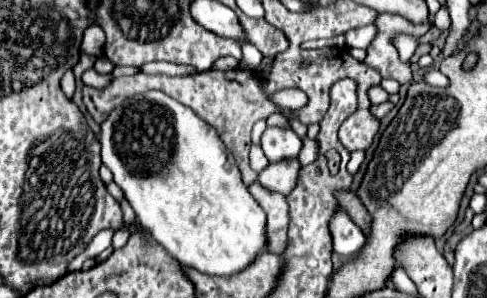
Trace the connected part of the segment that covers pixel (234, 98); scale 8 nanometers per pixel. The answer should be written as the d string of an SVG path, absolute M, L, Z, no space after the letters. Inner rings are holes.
M206 70L206 72L196 72L190 76L164 76L164 74L136 74L136 76L122 76L122 78L114 78L110 86L102 88L102 90L94 90L94 88L86 88L84 86L84 104L90 112L90 116L100 124L108 112L120 104L120 100L128 98L128 92L148 92L148 90L162 90L168 96L172 96L174 100L190 106L204 122L208 122L210 126L214 126L220 134L220 138L224 140L226 148L234 154L238 168L242 172L242 180L250 186L252 182L258 180L258 174L250 168L250 160L248 160L248 150L250 150L250 132L256 120L260 118L268 118L272 112L276 112L276 106L264 96L260 82L256 76L250 74L248 82L238 82L238 80L230 80L226 72L220 70Z

